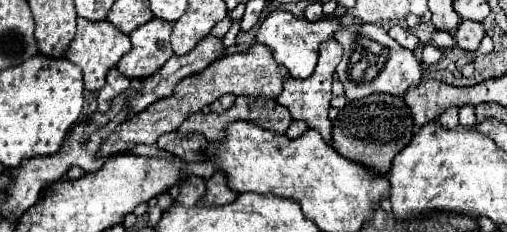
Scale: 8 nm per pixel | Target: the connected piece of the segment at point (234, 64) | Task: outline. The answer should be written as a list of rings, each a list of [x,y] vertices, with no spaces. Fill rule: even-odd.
[[[254,44],[254,46],[250,46],[248,52],[230,54],[226,58],[210,64],[204,72],[198,72],[198,74],[192,74],[192,76],[180,80],[176,84],[172,96],[154,102],[144,112],[118,124],[118,128],[102,142],[98,156],[102,158],[102,156],[128,152],[136,144],[154,144],[158,140],[158,136],[178,130],[180,124],[188,116],[192,116],[194,112],[200,112],[204,106],[212,104],[214,100],[218,100],[224,94],[234,94],[234,96],[242,96],[242,94],[246,96],[248,94],[248,96],[276,98],[282,92],[282,82],[286,76],[288,76],[288,70],[284,66],[280,66],[278,62],[274,62],[274,56],[270,54],[268,46],[264,48],[262,44]]]

